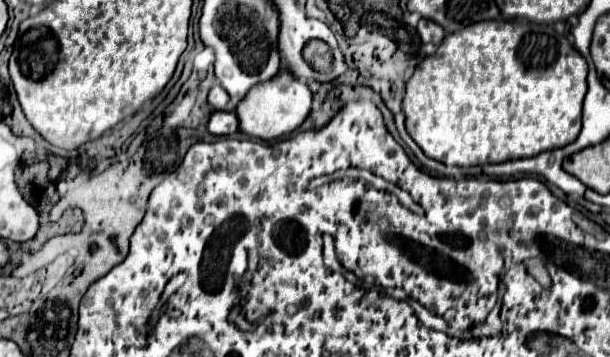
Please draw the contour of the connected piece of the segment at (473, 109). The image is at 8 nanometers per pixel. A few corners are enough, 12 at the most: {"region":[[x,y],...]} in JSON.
{"region":[[479,21],[405,85],[457,167],[581,131],[587,61],[551,25]]}

